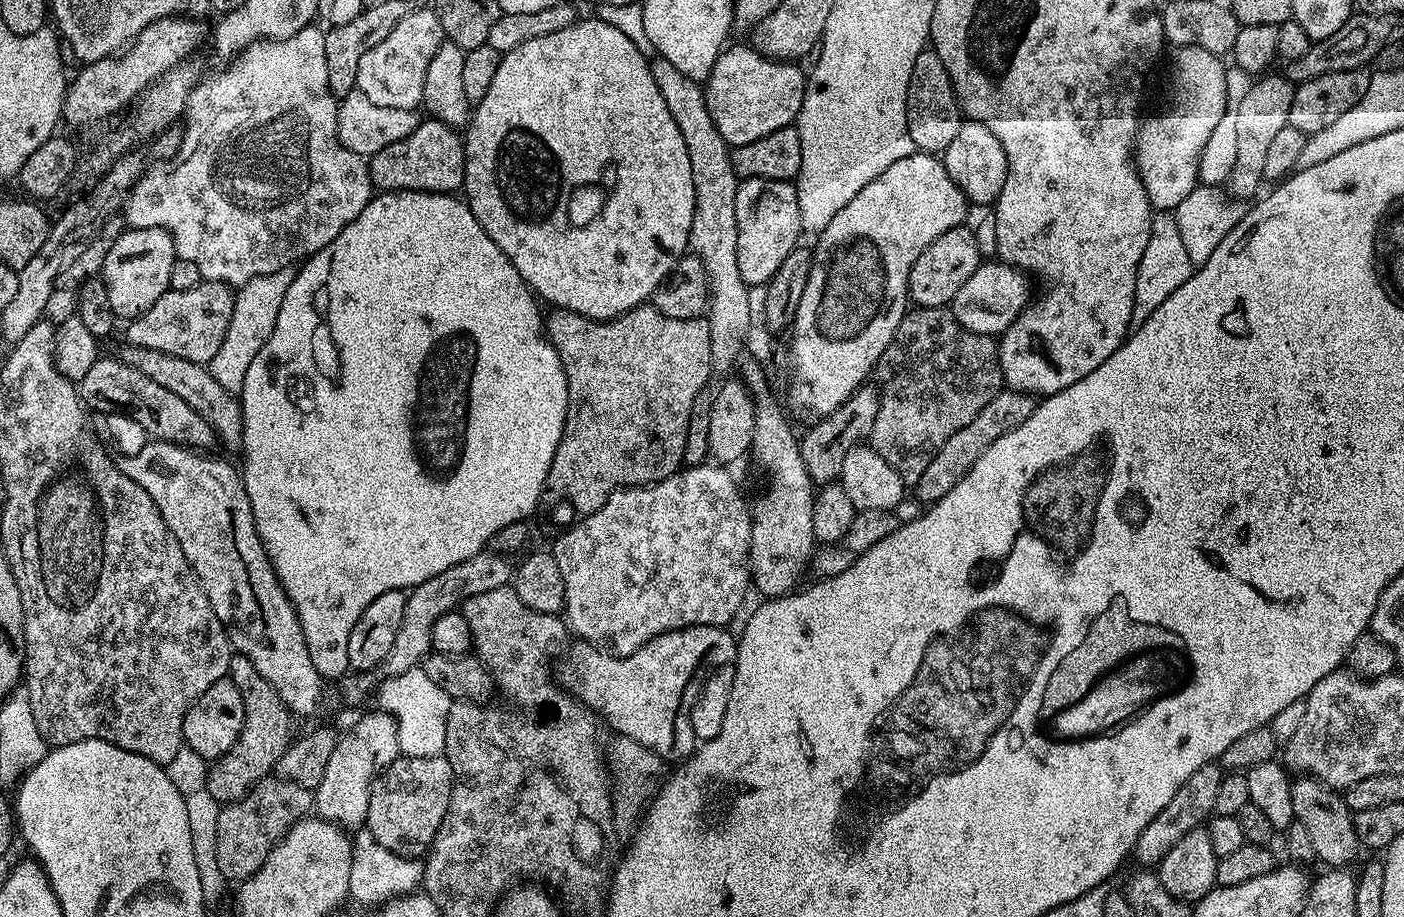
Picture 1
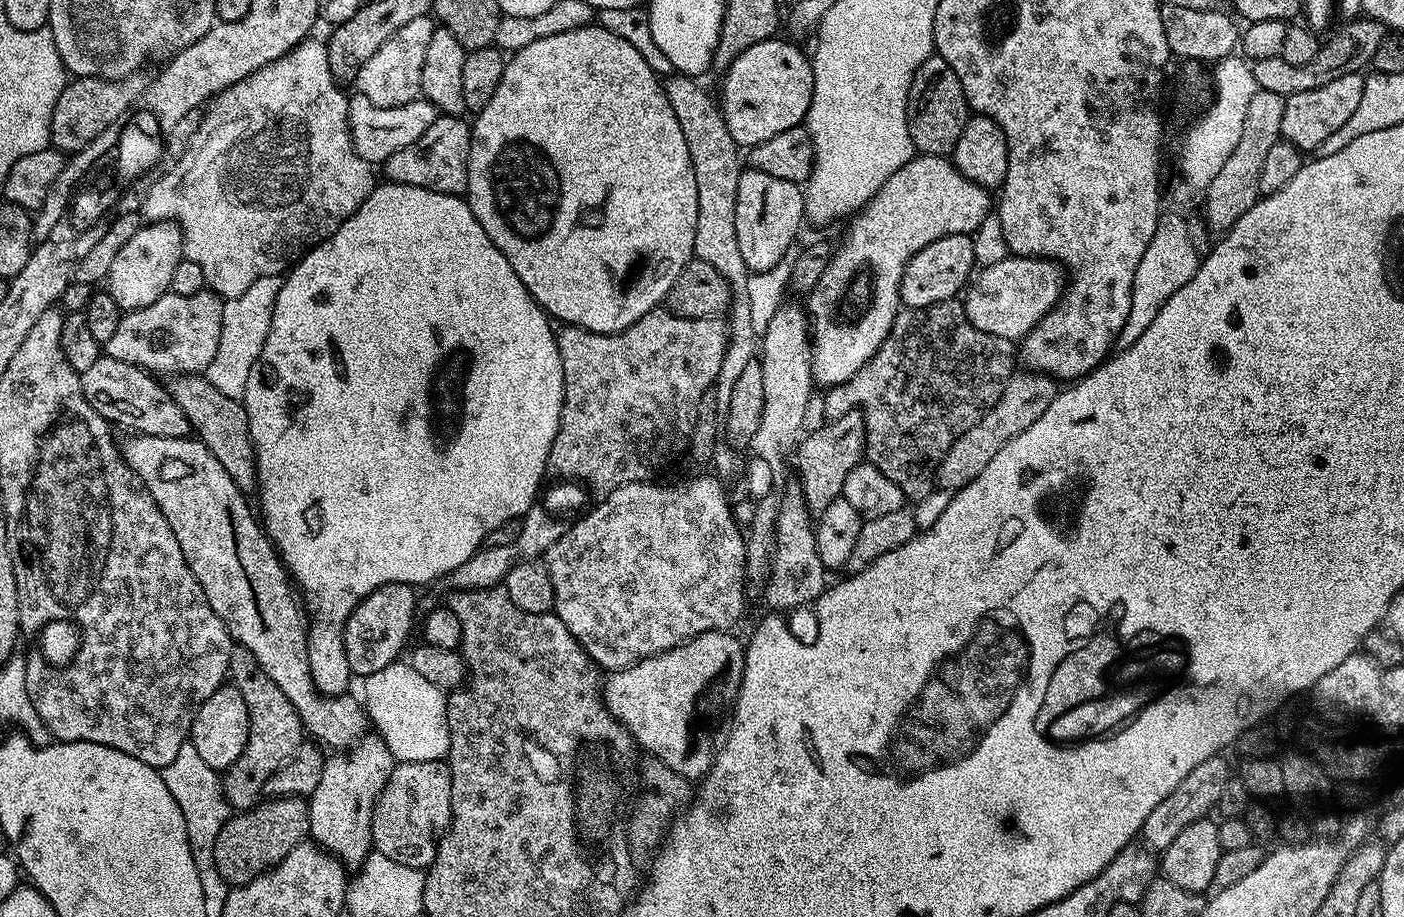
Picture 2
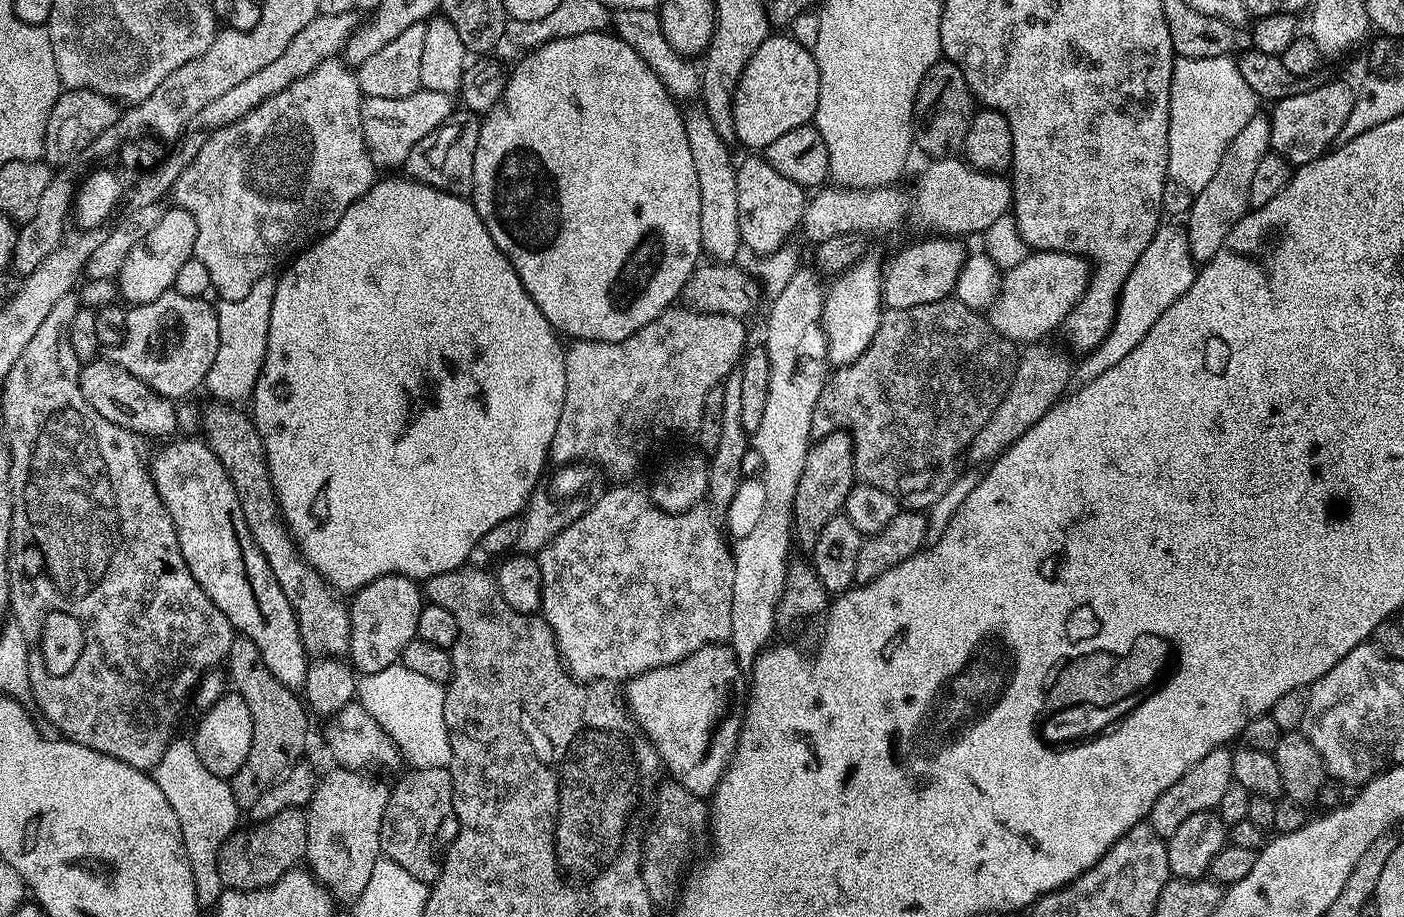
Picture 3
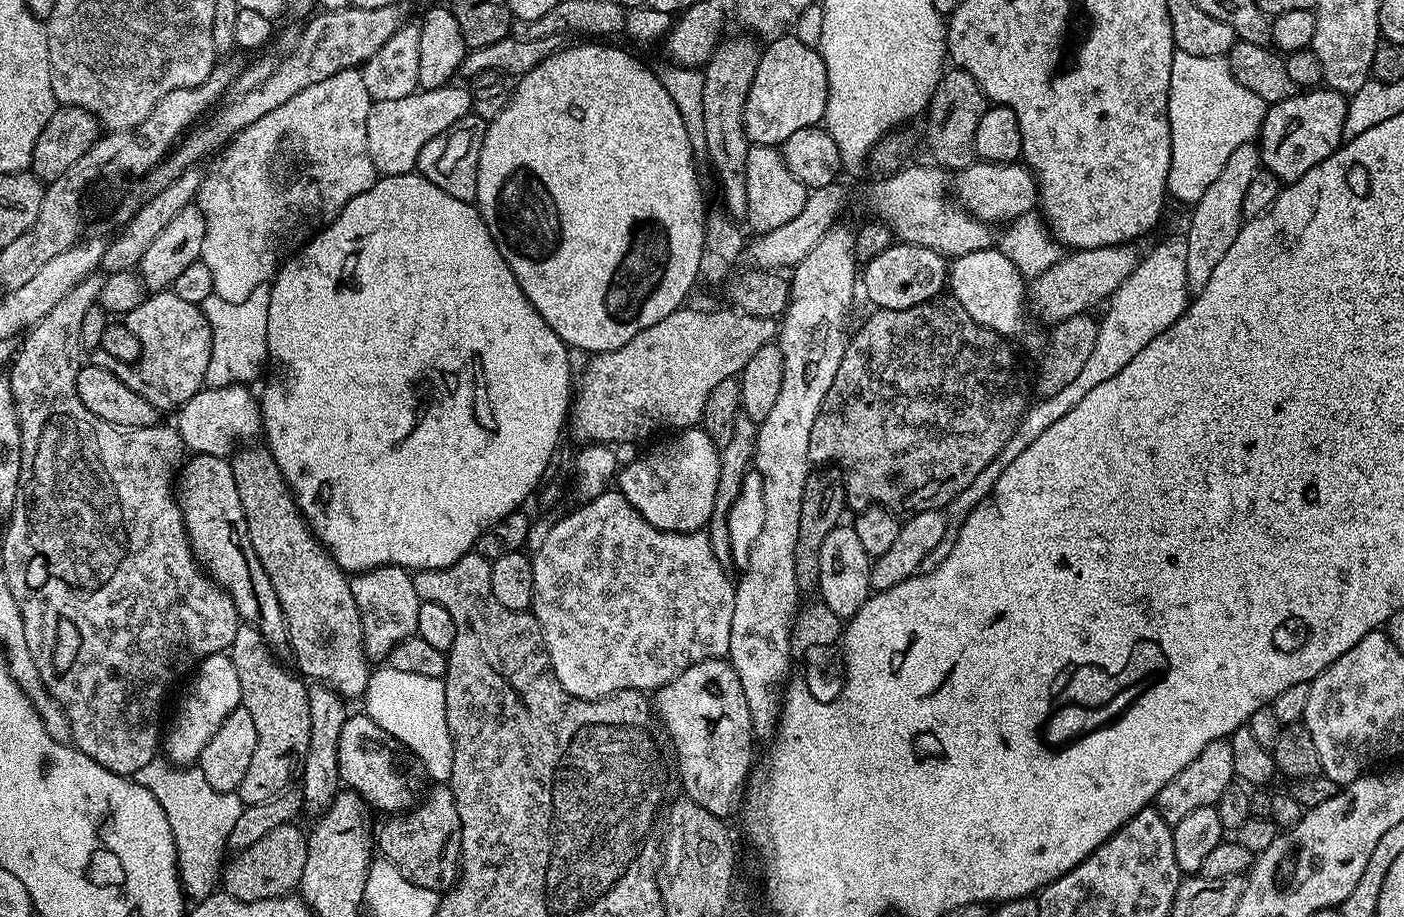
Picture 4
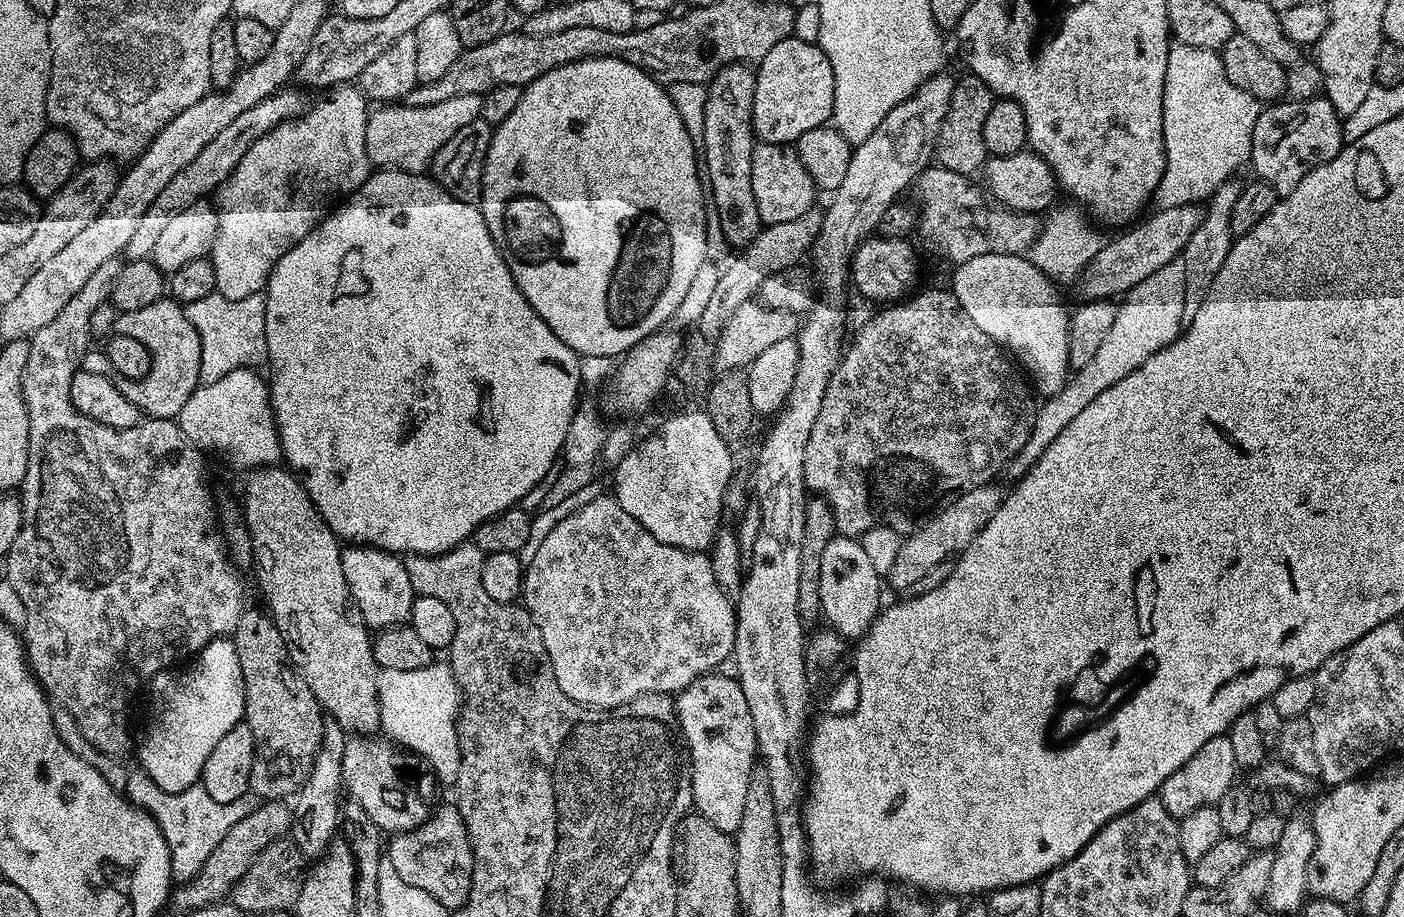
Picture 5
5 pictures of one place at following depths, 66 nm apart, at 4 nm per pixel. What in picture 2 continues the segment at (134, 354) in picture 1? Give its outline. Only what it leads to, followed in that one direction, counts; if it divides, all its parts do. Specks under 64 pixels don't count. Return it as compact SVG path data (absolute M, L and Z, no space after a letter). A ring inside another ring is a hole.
M173 375L167 385L168 393L182 406L182 414L186 414L191 431L222 462L226 474L234 478L234 486L241 488L246 494L257 491L256 483L256 451L250 438L250 422L243 403L226 394L220 393L210 386L207 375Z

